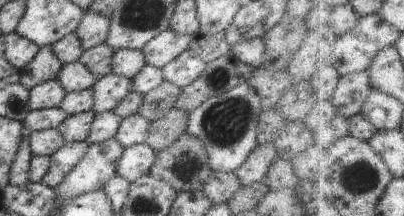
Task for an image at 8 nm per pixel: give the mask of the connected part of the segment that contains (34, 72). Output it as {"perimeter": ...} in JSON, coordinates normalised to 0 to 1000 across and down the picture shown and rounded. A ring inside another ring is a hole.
{"perimeter":[[[124,218],[99,222],[82,282],[59,324],[50,324],[47,389],[74,417],[116,375],[144,375],[153,306],[151,282],[126,245]]]}

